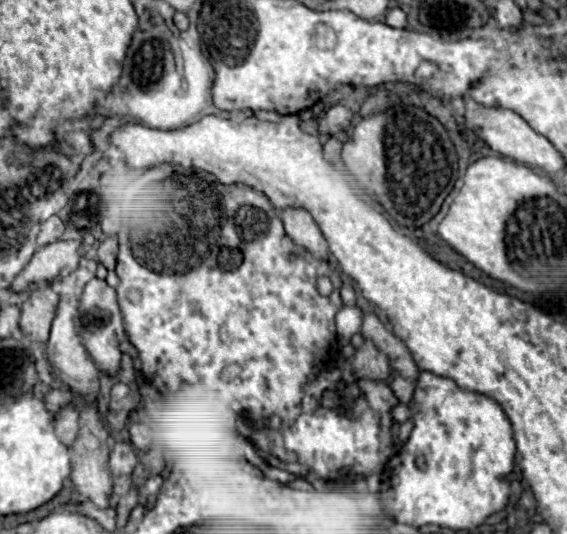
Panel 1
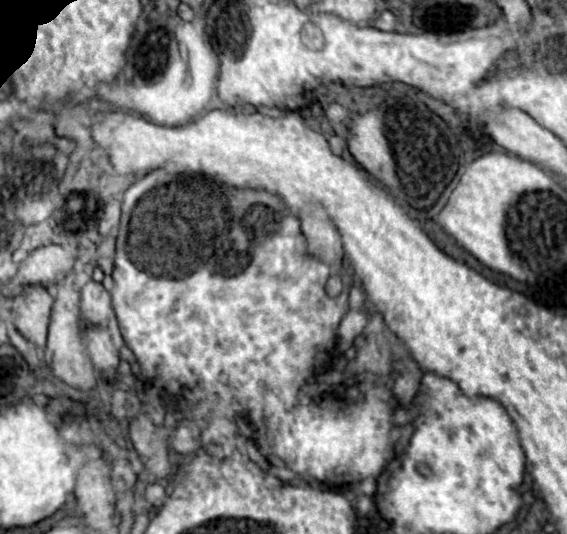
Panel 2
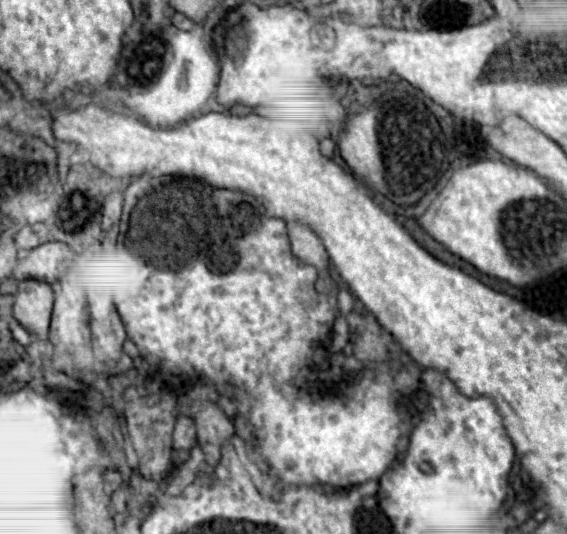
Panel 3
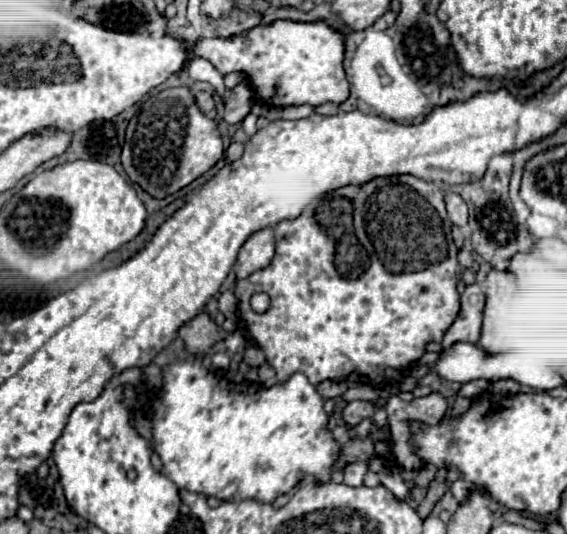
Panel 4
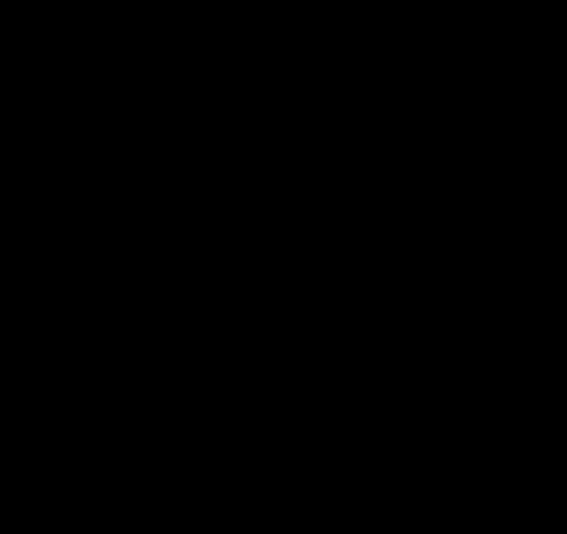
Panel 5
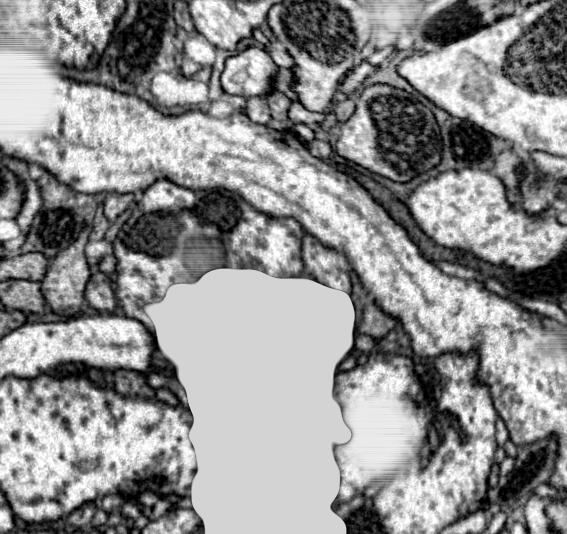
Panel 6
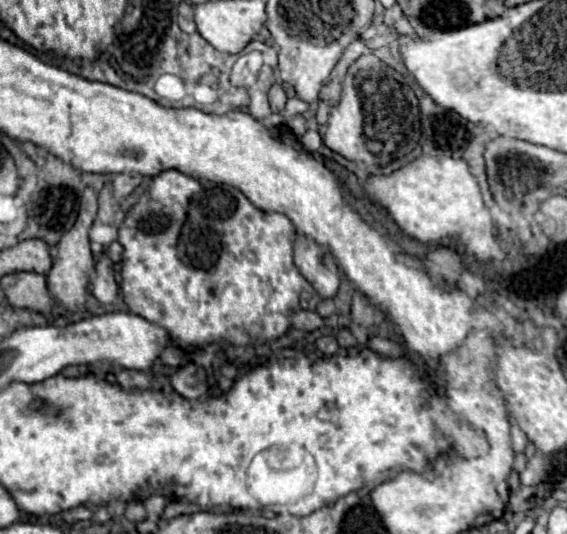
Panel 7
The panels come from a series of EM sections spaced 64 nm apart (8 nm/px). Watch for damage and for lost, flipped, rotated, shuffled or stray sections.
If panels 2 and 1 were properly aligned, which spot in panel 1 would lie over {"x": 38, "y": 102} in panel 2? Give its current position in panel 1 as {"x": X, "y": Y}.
{"x": 35, "y": 109}

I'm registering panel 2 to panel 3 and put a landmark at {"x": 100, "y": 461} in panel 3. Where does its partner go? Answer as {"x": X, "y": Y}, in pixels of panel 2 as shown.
{"x": 103, "y": 470}

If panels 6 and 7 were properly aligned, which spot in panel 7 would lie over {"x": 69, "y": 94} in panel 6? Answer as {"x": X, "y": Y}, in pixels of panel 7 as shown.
{"x": 76, "y": 88}

